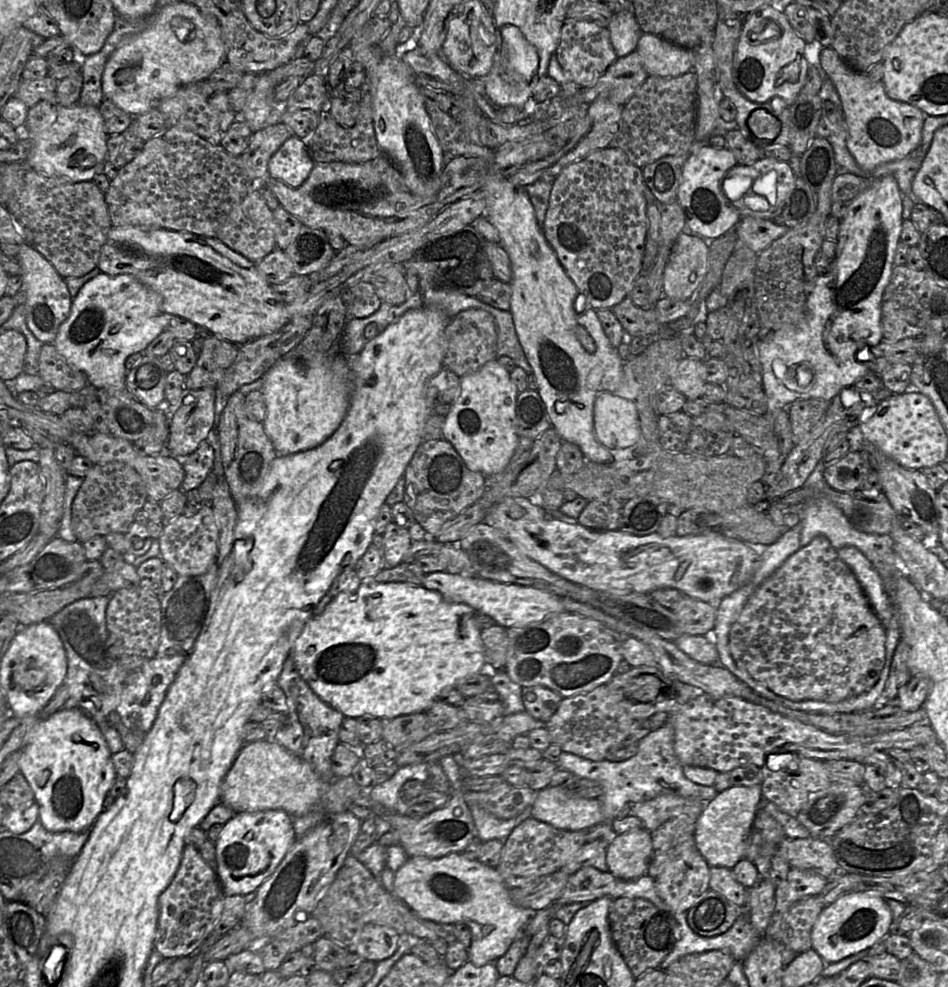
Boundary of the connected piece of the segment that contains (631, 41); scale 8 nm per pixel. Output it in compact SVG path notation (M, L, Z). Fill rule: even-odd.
M623 11L614 14L607 29L618 58L636 51L641 30L633 12Z

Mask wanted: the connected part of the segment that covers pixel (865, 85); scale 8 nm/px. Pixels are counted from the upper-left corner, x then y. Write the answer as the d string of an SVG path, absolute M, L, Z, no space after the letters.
M832 46L821 50L820 64L839 93L846 121L847 148L863 171L903 159L921 144L926 115L920 109L891 99L882 81L872 81L864 73L852 69Z

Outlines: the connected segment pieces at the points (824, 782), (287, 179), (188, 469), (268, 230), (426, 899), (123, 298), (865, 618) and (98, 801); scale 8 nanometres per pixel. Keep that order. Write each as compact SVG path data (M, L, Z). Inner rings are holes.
M794 752L769 755L760 771L763 801L773 802L783 812L794 817L797 817L812 793L833 783L824 761L806 758Z
M292 135L271 157L268 176L297 188L305 182L314 166L307 142Z
M202 441L191 454L180 458L185 472L180 490L184 492L198 489L213 469L214 447L206 441Z
M253 181L252 189L231 209L220 226L217 238L253 263L258 263L277 247L276 224L273 212L267 205L258 186L253 185Z
M460 853L430 859L410 857L394 872L393 895L405 903L419 917L442 924L464 923L471 929L472 941L468 947L469 961L477 966L494 963L501 957L512 942L523 932L535 911L513 903L510 889L505 885L496 868L478 860L470 860Z
M101 272L87 281L72 299L68 318L59 327L53 344L65 360L83 371L88 383L96 388L122 390L126 387L126 359L133 353L143 352L164 330L170 314L161 305L159 296L131 274L109 275Z
M823 535L815 537L808 545L788 557L784 563L767 577L748 598L741 613L729 631L729 651L736 665L746 671L779 696L790 700L817 700L837 703L869 691L879 680L885 664L886 629L873 611L869 601L850 567L838 556L837 550Z
M78 708L60 709L29 730L20 750L19 769L39 806L38 821L51 832L81 832L91 829L96 819L104 812L103 801L116 778L112 753L102 732L97 724ZM46 769L50 771L49 779L44 785L39 785L37 777Z

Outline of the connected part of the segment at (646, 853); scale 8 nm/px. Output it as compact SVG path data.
M649 831L616 834L606 849L608 871L618 879L635 880L646 874L653 855Z

